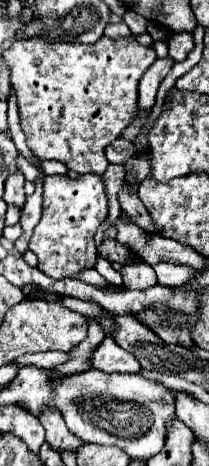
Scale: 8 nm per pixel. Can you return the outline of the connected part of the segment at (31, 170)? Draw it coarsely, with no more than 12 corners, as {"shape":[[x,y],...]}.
{"shape":[[23,156],[17,158],[19,170],[27,180],[35,182],[37,170]]}

